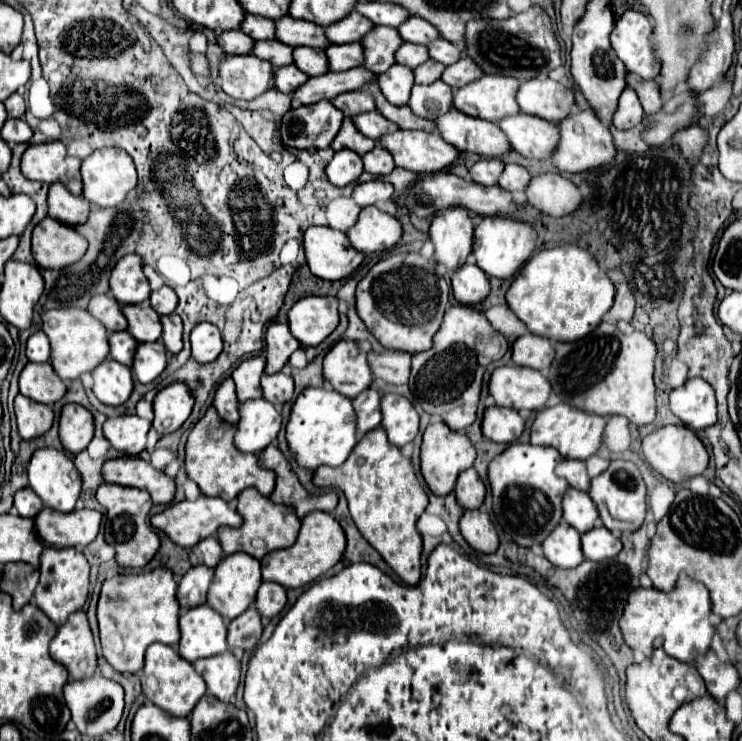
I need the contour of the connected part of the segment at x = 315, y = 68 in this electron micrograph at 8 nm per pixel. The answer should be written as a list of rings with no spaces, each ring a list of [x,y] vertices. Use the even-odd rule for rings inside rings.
[[[300,46],[300,48],[294,48],[294,64],[306,72],[308,76],[320,76],[328,70],[326,66],[326,54],[324,50],[318,50],[318,48],[306,48],[306,46]]]

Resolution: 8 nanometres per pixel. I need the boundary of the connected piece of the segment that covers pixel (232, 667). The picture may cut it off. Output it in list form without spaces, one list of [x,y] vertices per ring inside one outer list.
[[[232,652],[202,658],[194,662],[194,668],[206,680],[208,692],[218,700],[228,702],[236,694],[242,668],[240,662],[232,656]]]

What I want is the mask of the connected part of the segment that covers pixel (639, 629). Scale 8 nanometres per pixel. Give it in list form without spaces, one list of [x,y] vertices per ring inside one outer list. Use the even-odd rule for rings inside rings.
[[[682,578],[678,586],[666,594],[656,588],[638,588],[630,592],[626,610],[622,614],[620,630],[624,634],[626,644],[632,650],[640,650],[646,658],[652,656],[652,644],[658,636],[664,638],[664,652],[680,662],[694,662],[694,654],[706,654],[710,650],[716,628],[710,622],[712,600],[706,586],[692,582],[690,578]]]

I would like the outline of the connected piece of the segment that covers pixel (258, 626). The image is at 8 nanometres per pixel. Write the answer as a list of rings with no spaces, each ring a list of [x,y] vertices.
[[[252,604],[244,614],[228,622],[228,642],[230,650],[232,648],[242,648],[242,650],[254,650],[262,634],[262,618]]]

